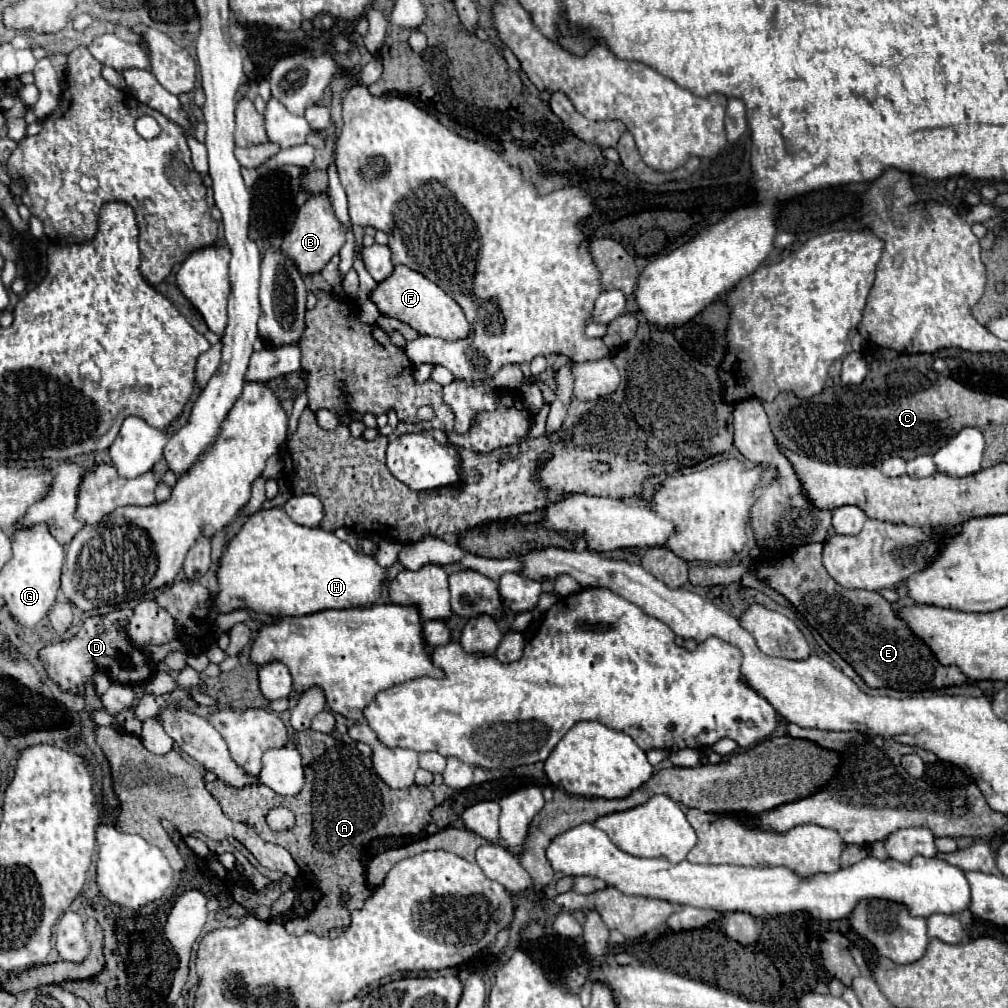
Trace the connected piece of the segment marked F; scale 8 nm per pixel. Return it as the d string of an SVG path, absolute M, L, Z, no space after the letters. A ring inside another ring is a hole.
M395 266L393 274L387 280L379 282L377 288L371 292L371 300L377 304L383 316L397 318L415 328L419 334L459 340L465 338L471 330L471 324L467 322L461 306L451 296L447 296L435 282L407 266Z

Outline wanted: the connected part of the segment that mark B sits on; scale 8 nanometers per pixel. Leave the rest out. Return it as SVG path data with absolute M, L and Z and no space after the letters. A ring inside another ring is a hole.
M317 194L317 196L311 196L299 208L295 224L293 224L291 232L285 236L285 240L281 244L281 252L295 262L297 270L303 276L311 276L311 274L319 272L331 260L331 256L341 250L343 242L345 242L345 228L335 218L331 200L325 194Z

